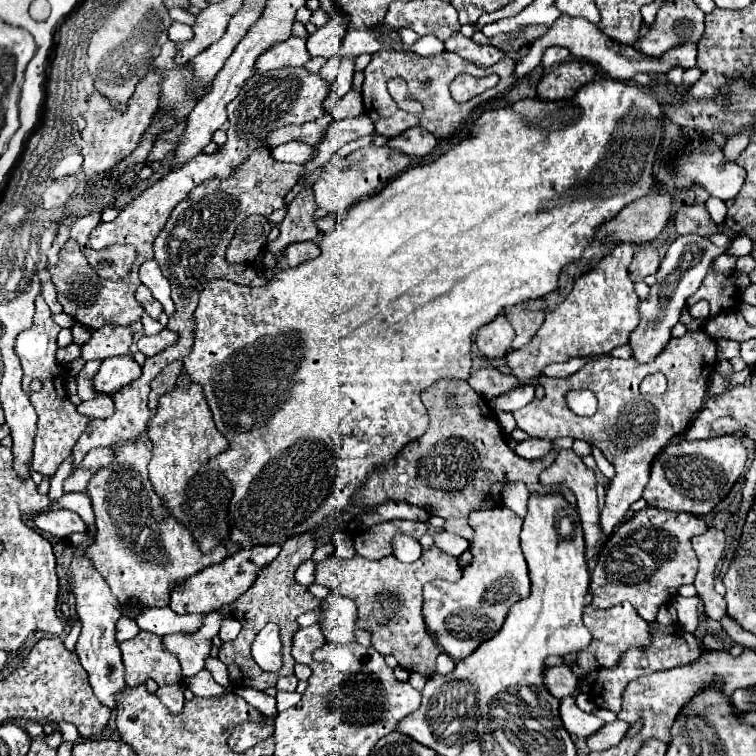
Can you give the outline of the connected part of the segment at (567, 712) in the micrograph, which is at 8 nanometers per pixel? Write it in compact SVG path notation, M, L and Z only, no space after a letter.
M574 696L560 700L560 718L562 718L566 730L578 738L590 738L592 734L596 734L596 730L600 730L606 724L598 716L582 712L576 706Z

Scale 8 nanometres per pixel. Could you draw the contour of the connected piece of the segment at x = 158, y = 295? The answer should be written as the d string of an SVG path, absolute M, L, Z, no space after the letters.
M148 260L140 266L140 280L144 286L148 286L154 294L154 298L164 306L164 312L168 316L176 314L176 306L170 298L170 282L168 278L162 274L160 266L156 264L156 260Z

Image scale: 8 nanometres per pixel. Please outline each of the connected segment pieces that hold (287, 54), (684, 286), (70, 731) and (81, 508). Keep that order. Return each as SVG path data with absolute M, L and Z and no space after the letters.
M290 36L286 42L276 44L274 48L266 50L258 62L258 72L270 72L278 68L300 68L310 60L310 54L306 50L306 40Z
M696 234L678 236L670 244L670 248L658 268L656 284L650 290L650 298L640 302L642 320L628 340L634 348L634 358L638 362L650 362L656 354L662 352L662 348L670 340L672 326L680 320L680 310L686 306L686 298L692 296L700 288L700 284L706 276L706 270L716 256L718 256L718 248L712 242L708 242L704 236L696 236Z
M64 722L64 724L60 726L60 730L62 730L62 738L64 738L66 742L72 742L72 744L76 744L76 742L80 742L80 740L82 740L74 724L68 724L68 722Z
M64 493L55 504L61 503L61 507L76 512L87 527L95 526L95 516L90 498L85 493Z

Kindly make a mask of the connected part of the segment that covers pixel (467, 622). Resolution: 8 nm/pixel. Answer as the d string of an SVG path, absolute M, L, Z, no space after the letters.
M502 506L502 508L494 508L494 510L478 510L478 512L470 514L468 522L474 528L474 540L470 542L470 552L474 556L472 564L468 564L464 568L464 574L458 582L432 580L424 586L424 608L422 608L424 622L426 622L428 630L434 634L436 642L444 648L444 652L452 660L466 658L468 654L472 654L476 650L476 646L480 646L480 642L492 638L500 630L510 606L530 594L528 568L526 568L526 560L524 560L522 546L520 546L522 518L518 518L510 508Z

